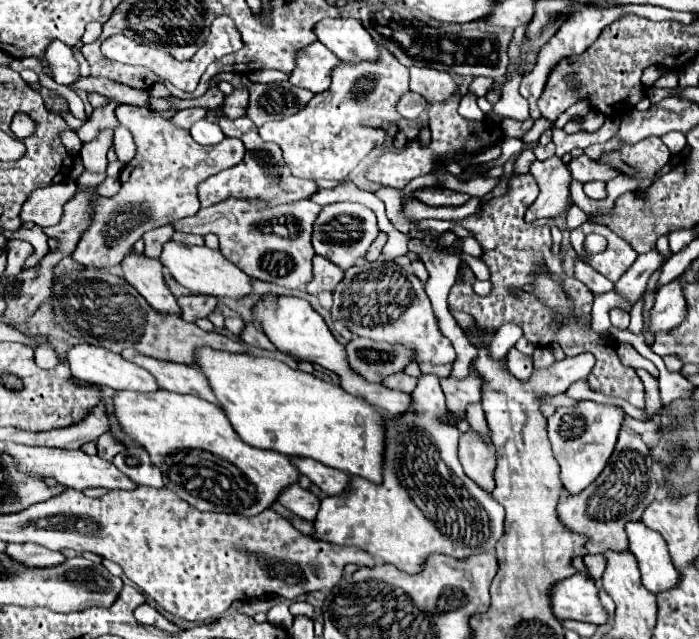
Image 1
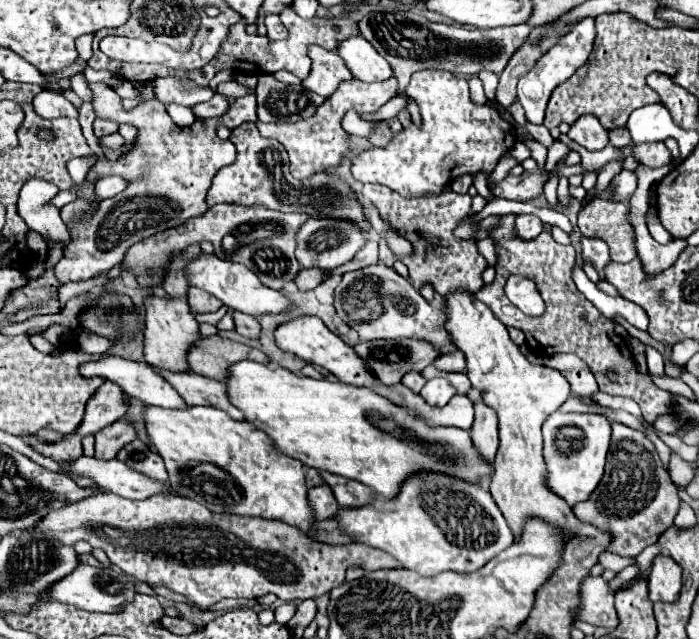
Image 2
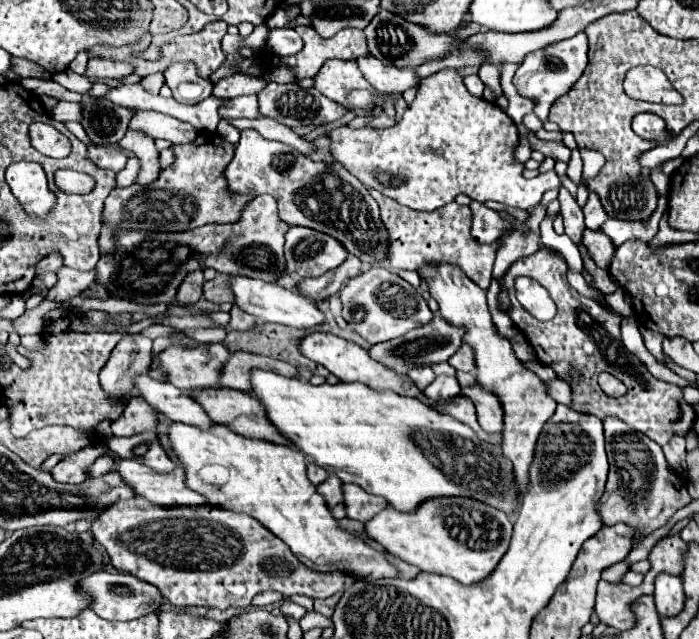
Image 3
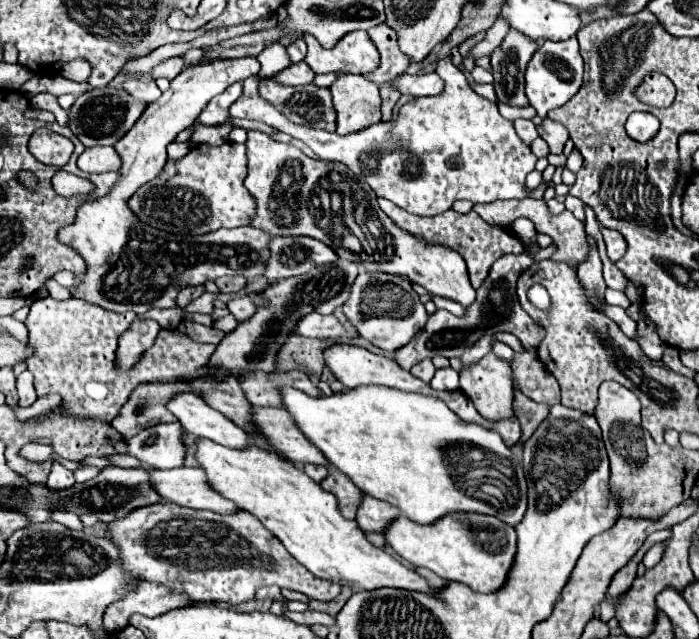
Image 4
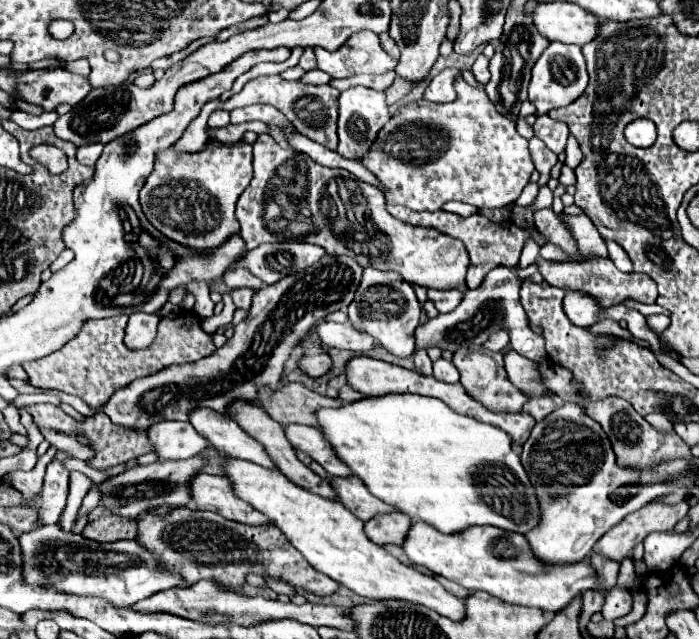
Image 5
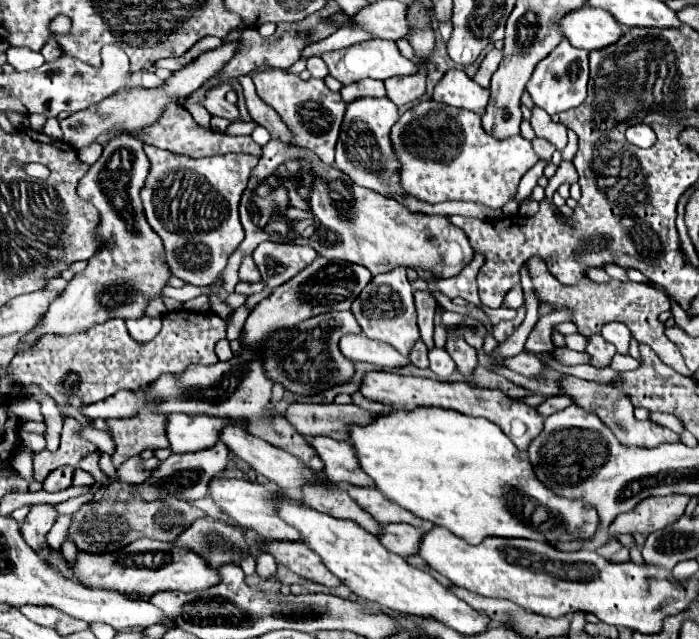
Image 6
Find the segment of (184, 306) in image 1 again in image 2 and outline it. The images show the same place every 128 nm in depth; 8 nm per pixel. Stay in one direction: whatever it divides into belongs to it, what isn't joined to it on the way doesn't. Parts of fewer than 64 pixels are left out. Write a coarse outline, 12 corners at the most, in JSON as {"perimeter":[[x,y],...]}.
{"perimeter":[[188,290],[194,316],[216,312],[222,306],[212,294]]}

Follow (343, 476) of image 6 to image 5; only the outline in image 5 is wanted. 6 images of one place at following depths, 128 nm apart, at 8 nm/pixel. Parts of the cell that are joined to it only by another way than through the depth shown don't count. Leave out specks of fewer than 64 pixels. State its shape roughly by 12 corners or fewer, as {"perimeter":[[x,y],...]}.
{"perimeter":[[284,428],[294,450],[308,454],[330,476],[350,476],[318,428]]}

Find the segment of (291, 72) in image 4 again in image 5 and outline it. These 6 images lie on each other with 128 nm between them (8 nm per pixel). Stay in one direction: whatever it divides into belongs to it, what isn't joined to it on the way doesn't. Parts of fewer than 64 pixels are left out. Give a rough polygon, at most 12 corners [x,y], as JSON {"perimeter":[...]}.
{"perimeter":[[308,70],[300,80],[308,84],[328,84],[330,76],[322,70]]}

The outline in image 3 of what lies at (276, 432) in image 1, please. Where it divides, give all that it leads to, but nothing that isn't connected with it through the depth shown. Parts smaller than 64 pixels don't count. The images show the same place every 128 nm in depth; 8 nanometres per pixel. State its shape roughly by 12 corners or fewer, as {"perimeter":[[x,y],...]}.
{"perimeter":[[260,368],[308,460],[412,512],[518,510],[500,446],[416,398]]}

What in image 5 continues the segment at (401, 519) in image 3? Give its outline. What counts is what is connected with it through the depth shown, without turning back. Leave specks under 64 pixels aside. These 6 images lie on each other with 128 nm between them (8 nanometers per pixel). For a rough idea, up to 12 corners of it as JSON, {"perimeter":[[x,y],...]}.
{"perimeter":[[414,522],[404,554],[504,602],[562,610],[588,562],[544,566],[522,534]]}

